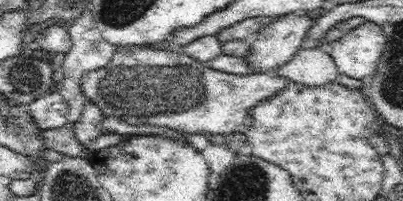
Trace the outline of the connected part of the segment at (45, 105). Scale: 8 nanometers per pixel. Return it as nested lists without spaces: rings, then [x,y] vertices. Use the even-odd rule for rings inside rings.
[[[55,90],[29,103],[29,109],[35,125],[41,130],[60,128],[68,123],[68,103]]]

